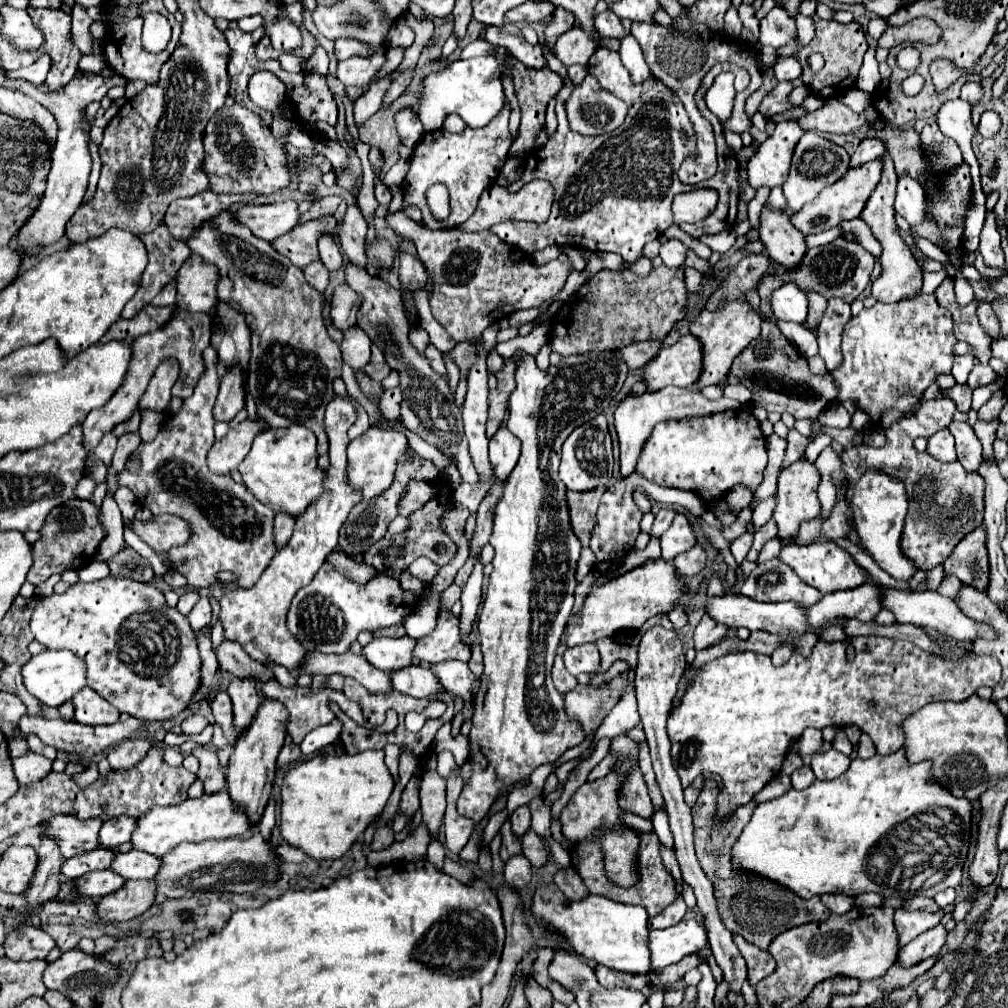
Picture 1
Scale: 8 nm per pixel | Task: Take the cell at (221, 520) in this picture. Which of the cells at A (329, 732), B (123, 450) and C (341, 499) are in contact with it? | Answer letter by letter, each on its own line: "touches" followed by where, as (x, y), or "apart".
A: apart
B: touches (119, 478)
C: touches (260, 575)

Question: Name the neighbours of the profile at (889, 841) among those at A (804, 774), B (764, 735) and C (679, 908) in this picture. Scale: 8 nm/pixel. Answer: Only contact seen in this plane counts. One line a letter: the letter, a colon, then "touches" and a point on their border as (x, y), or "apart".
A: touches (804, 787)
B: touches (889, 754)
C: apart

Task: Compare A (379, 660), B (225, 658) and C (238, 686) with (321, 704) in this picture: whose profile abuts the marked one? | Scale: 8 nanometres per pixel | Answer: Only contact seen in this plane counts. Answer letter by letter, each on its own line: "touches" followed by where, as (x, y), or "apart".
A: apart
B: touches (266, 681)
C: touches (259, 692)

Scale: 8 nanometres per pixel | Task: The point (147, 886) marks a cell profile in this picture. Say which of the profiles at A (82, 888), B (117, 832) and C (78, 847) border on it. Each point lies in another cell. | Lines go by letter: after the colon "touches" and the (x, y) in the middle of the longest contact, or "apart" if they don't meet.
A: touches (111, 892)
B: apart
C: apart

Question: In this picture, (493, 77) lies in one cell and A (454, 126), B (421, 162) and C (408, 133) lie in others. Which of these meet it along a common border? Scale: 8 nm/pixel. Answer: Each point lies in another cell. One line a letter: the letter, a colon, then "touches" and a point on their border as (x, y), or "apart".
A: touches (456, 114)
B: touches (489, 122)
C: touches (421, 123)

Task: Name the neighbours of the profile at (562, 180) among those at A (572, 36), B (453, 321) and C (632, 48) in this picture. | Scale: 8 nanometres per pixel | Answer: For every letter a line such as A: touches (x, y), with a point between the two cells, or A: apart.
A: touches (591, 55)
B: touches (509, 243)
C: touches (629, 72)

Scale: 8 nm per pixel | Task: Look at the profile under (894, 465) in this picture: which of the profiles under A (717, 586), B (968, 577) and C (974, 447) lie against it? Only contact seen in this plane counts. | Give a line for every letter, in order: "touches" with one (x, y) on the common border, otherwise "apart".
A: apart
B: touches (960, 541)
C: touches (961, 464)

